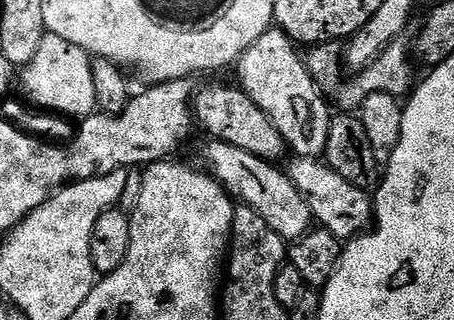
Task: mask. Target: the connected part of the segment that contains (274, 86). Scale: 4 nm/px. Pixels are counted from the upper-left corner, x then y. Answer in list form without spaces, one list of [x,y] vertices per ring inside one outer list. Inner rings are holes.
[[[270,28],[258,39],[254,39],[254,43],[250,43],[250,47],[240,56],[234,66],[237,77],[235,80],[238,82],[239,88],[243,89],[246,95],[250,95],[250,99],[254,99],[254,103],[258,103],[258,107],[270,119],[270,123],[278,129],[289,150],[296,157],[320,159],[323,158],[326,151],[326,139],[330,133],[333,114],[328,113],[328,105],[324,102],[326,100],[325,94],[317,85],[316,80],[312,78],[305,58],[299,57],[296,52],[298,52],[296,42],[291,41],[281,29]]]

